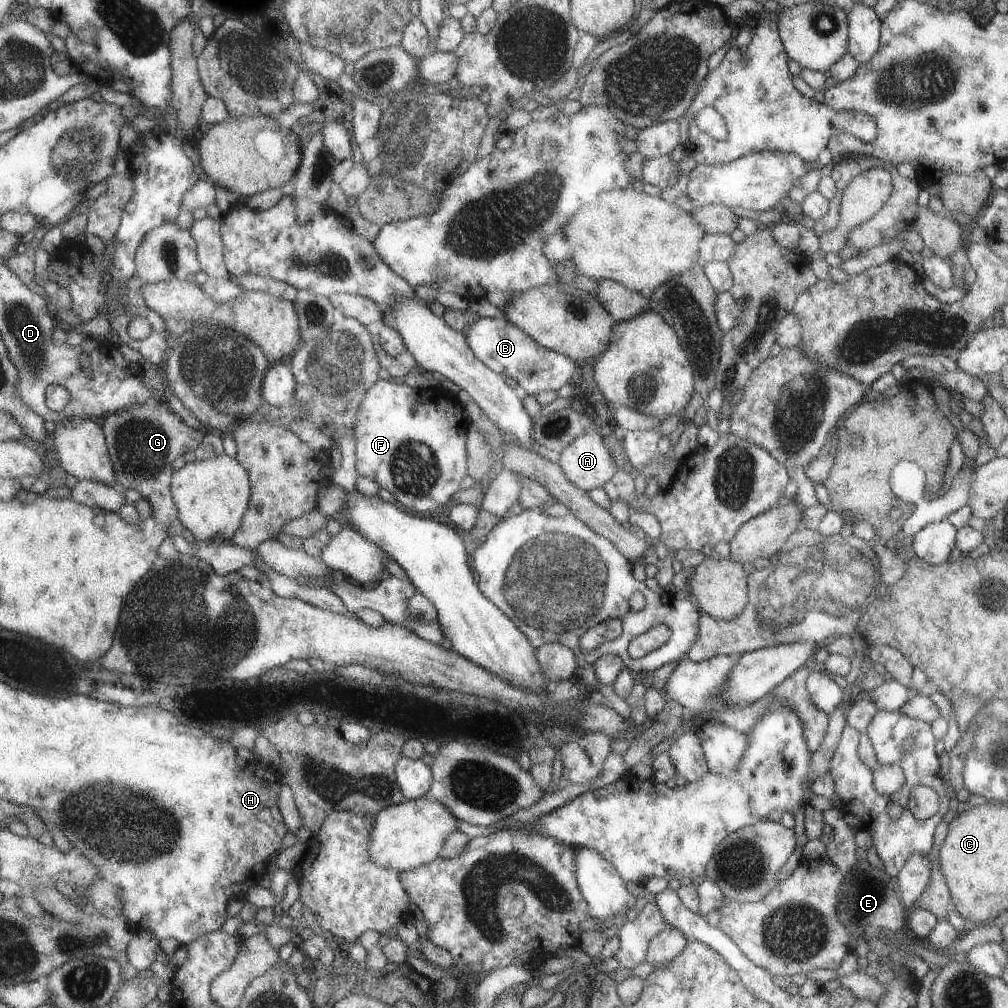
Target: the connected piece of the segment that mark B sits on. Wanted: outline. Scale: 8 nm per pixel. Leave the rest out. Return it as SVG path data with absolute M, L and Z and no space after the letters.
M476 317L466 332L469 346L483 364L501 376L516 381L524 395L536 397L546 391L558 391L573 380L578 362L541 346L536 339L506 319Z

